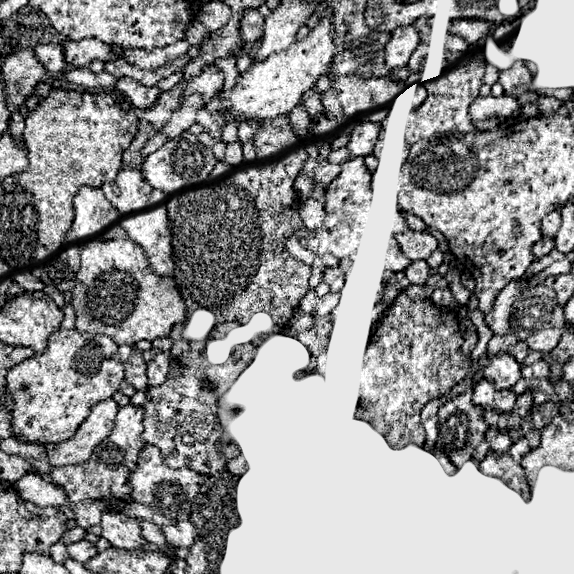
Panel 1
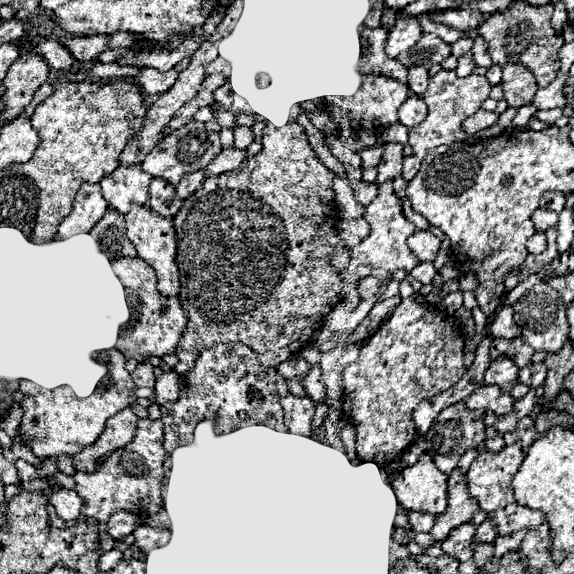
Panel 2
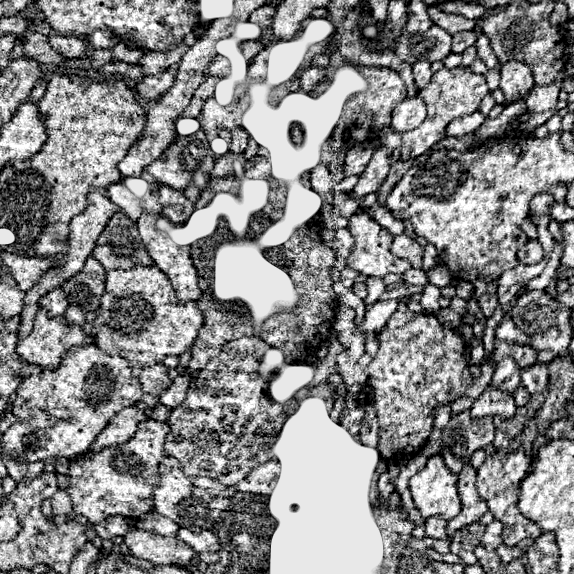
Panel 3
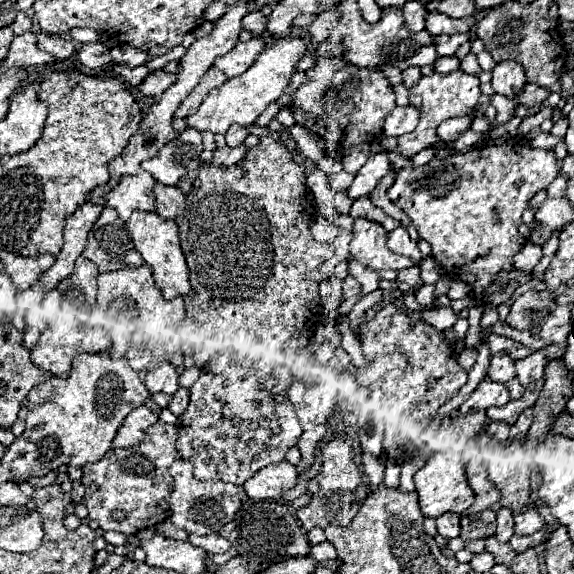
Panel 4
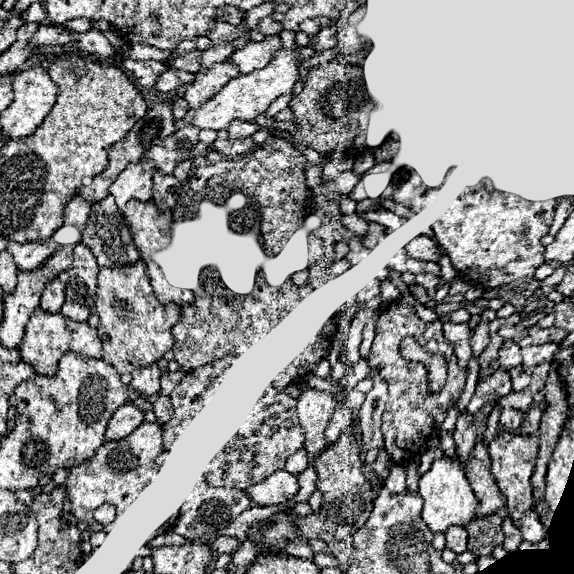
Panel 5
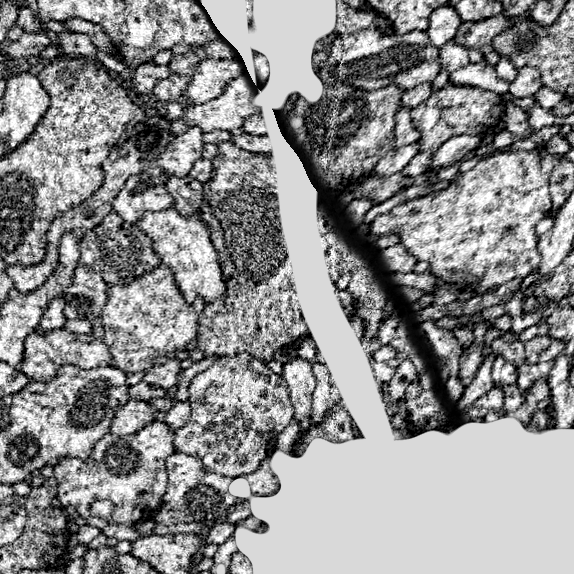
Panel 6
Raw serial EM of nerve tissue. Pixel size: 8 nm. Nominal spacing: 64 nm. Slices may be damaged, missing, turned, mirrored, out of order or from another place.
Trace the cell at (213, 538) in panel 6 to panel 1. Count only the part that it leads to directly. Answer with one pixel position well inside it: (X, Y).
(182, 535)

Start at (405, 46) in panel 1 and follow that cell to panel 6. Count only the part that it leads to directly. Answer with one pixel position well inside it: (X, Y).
(444, 25)

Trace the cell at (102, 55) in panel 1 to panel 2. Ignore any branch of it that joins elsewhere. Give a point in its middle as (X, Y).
(84, 49)

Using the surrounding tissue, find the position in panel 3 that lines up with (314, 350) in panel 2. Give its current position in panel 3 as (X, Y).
(328, 347)

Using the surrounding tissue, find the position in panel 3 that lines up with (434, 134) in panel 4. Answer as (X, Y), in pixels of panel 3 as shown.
(439, 134)

